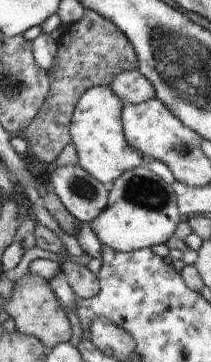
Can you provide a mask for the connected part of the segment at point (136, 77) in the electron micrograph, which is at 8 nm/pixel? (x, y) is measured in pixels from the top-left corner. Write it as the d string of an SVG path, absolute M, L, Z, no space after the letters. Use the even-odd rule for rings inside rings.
M131 70L123 72L108 85L123 103L140 104L155 98L156 89L141 72Z

